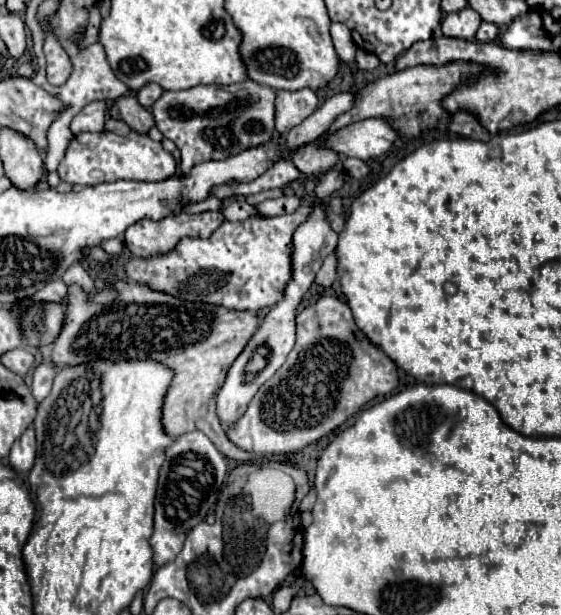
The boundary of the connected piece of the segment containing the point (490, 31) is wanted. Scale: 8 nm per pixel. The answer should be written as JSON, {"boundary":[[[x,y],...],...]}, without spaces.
{"boundary":[[[481,23],[481,27],[479,27],[479,31],[477,31],[477,35],[475,35],[475,39],[477,41],[485,41],[485,43],[489,43],[489,41],[495,41],[499,37],[499,27],[497,25],[493,25],[493,23]]]}

